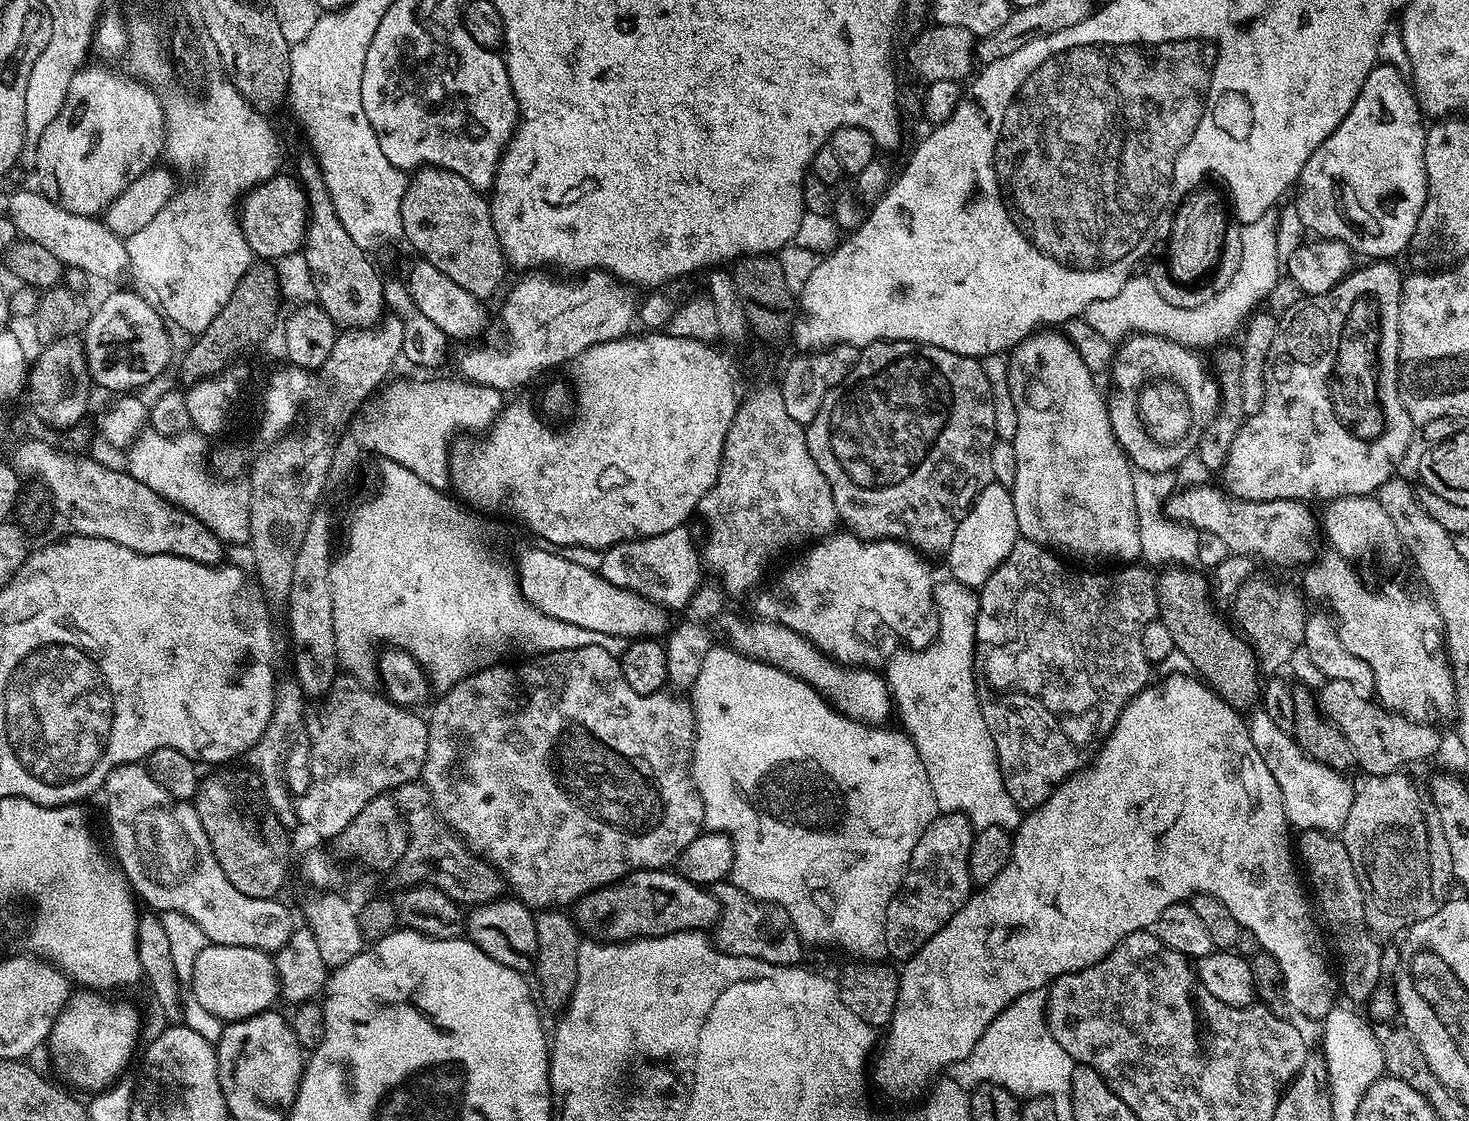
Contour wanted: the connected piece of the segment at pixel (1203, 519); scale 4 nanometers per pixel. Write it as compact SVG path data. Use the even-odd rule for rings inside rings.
M1208 484L1183 488L1174 492L1166 505L1173 522L1194 528L1197 533L1209 532L1222 538L1229 553L1237 556L1265 556L1272 564L1307 566L1313 563L1317 555L1312 543L1316 540L1316 532L1318 536L1318 516L1308 509L1311 507L1307 503L1299 500L1240 500L1237 496L1229 496L1223 487L1211 488Z

